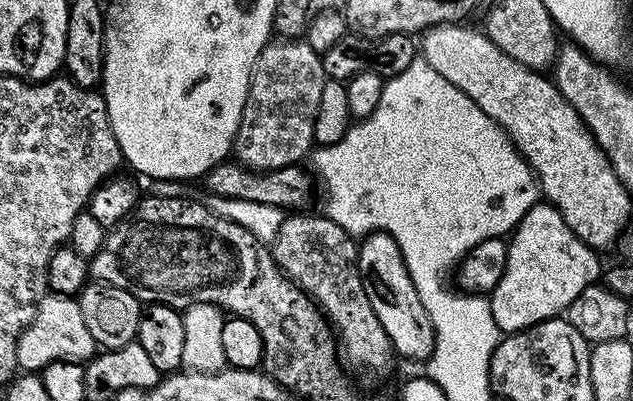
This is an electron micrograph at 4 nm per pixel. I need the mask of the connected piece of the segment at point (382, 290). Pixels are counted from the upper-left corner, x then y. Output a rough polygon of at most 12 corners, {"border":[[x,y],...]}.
{"border":[[393,236],[360,242],[367,299],[394,354],[428,362],[435,327]]}

